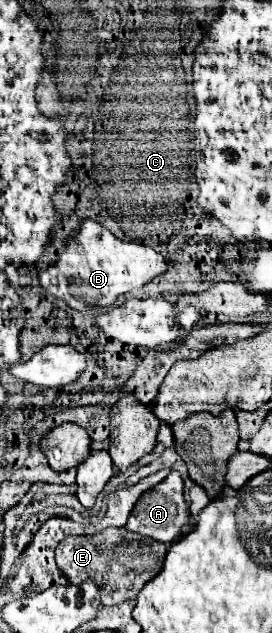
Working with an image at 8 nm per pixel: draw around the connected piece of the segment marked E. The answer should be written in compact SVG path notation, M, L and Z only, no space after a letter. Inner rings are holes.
M108 527L92 536L68 536L60 546L56 546L56 564L70 582L80 584L84 580L94 580L100 588L110 590L110 602L102 604L120 604L124 600L136 598L142 586L160 572L166 556L166 544L157 540L128 532L126 528Z

